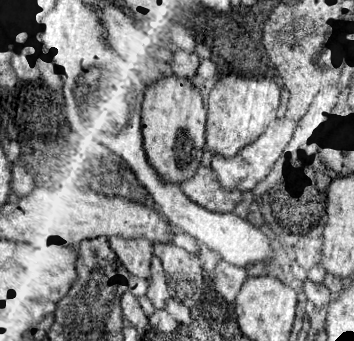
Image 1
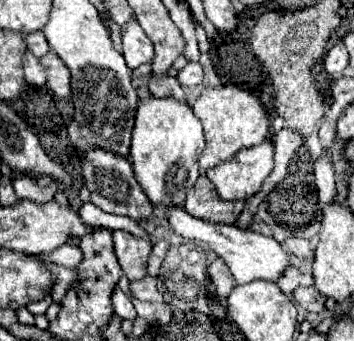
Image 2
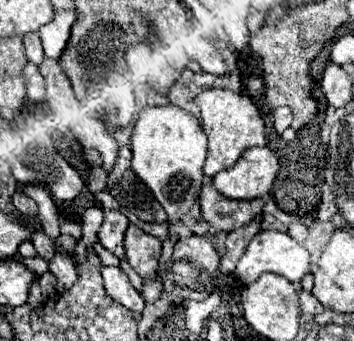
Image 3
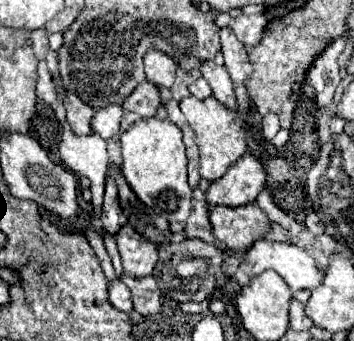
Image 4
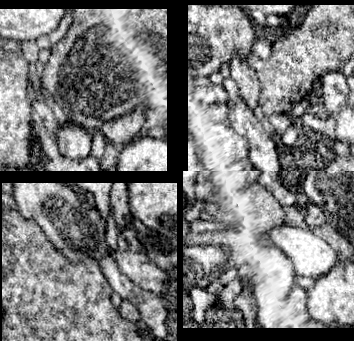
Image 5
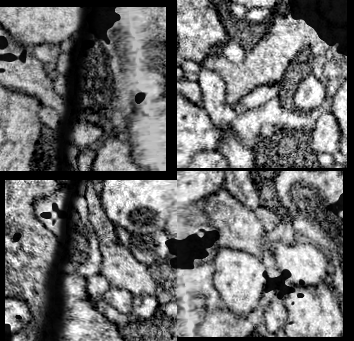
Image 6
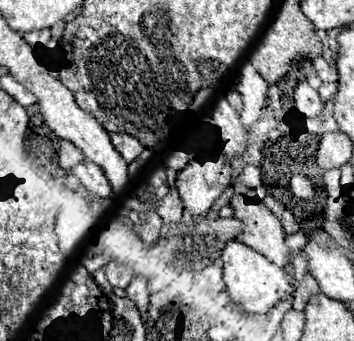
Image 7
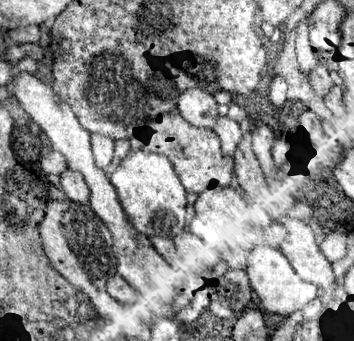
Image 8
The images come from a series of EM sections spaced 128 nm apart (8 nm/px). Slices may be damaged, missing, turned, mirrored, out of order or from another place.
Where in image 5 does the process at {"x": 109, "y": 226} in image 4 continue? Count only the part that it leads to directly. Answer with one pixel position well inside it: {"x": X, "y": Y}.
{"x": 120, "y": 200}

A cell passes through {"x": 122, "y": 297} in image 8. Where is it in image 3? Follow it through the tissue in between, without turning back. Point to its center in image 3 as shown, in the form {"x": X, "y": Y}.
{"x": 118, "y": 285}

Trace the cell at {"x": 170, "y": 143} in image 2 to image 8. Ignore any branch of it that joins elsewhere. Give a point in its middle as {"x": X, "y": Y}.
{"x": 154, "y": 201}

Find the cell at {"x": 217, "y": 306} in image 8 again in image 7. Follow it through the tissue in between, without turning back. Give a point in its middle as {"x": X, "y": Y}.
{"x": 208, "y": 283}

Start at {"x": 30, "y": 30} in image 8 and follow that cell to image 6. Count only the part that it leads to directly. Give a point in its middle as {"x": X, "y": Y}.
{"x": 46, "y": 53}

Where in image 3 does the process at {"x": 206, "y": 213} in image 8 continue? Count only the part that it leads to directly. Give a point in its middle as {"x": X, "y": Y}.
{"x": 253, "y": 176}

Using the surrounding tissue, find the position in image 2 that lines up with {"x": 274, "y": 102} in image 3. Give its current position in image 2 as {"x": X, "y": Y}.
{"x": 267, "y": 106}

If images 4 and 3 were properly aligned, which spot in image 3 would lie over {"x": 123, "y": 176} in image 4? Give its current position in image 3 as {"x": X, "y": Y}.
{"x": 130, "y": 172}

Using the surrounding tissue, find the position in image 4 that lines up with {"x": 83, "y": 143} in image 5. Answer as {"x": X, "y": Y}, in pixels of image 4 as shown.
{"x": 90, "y": 130}

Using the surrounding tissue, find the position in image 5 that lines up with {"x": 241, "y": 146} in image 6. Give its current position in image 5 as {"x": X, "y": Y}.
{"x": 270, "y": 158}

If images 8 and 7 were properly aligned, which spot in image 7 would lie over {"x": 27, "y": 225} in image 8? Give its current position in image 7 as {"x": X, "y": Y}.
{"x": 59, "y": 238}

